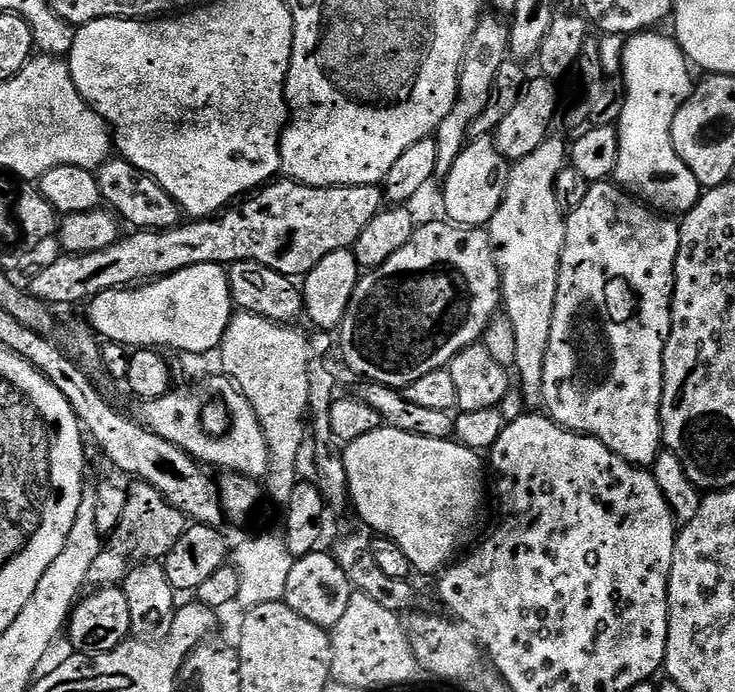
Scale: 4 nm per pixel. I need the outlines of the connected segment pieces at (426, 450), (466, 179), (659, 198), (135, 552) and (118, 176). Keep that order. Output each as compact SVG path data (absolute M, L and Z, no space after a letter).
M387 426L347 445L343 455L351 507L356 507L357 514L376 531L377 537L397 544L417 573L443 573L457 559L460 544L466 543L476 528L484 504L485 457L452 438L422 438Z
M476 138L465 144L454 166L450 166L450 174L442 180L448 220L466 228L487 226L502 206L509 171L510 161L498 154L491 139Z
M654 30L638 32L624 41L624 53L620 59L620 72L622 77L624 76L624 80L622 79L624 105L616 128L618 162L614 180L629 196L635 196L637 200L647 204L657 213L669 218L683 218L702 195L698 178L694 178L694 174L690 174L686 162L682 162L682 158L678 158L672 141L674 114L678 114L678 110L688 101L694 87L693 69L690 67L688 57L671 35L658 36L657 34L658 32Z
M139 482L129 483L126 491L128 501L126 510L122 510L122 522L112 535L107 537L106 543L101 547L98 559L94 566L90 566L88 584L93 589L111 588L119 585L126 578L126 574L138 564L145 562L160 562L174 550L178 538L190 527L190 521L183 512L178 511L154 486Z
M108 159L96 172L96 181L100 187L101 201L125 225L133 224L131 226L133 229L168 231L181 223L182 213L180 207L174 202L174 198L170 198L170 194L166 194L166 190L162 190L162 186L158 186L154 178L135 168L129 160Z

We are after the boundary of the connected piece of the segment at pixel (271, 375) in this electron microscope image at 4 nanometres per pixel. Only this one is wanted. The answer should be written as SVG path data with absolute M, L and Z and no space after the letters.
M237 311L229 323L218 347L220 364L223 375L227 376L239 388L240 393L254 406L254 414L258 414L258 422L262 426L262 434L268 443L268 474L266 477L266 496L273 500L276 506L284 506L284 496L293 493L298 476L296 467L300 464L300 451L304 448L304 432L306 436L306 417L308 413L308 399L310 378L309 337L303 336L296 326L278 324L255 316L253 313Z

